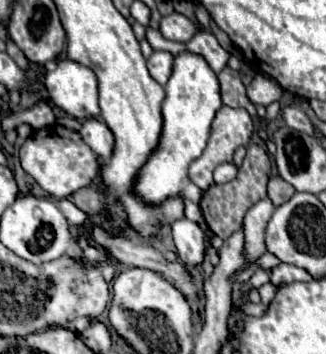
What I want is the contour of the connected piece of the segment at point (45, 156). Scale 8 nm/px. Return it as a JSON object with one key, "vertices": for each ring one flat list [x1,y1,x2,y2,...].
{"vertices":[[60,125,34,131,20,147,20,161,22,169,30,177,34,177,34,181,46,193,50,193,56,199,66,199,74,191,90,185,98,173,98,159,92,153,92,149,82,141,82,137,76,131,70,131]]}

